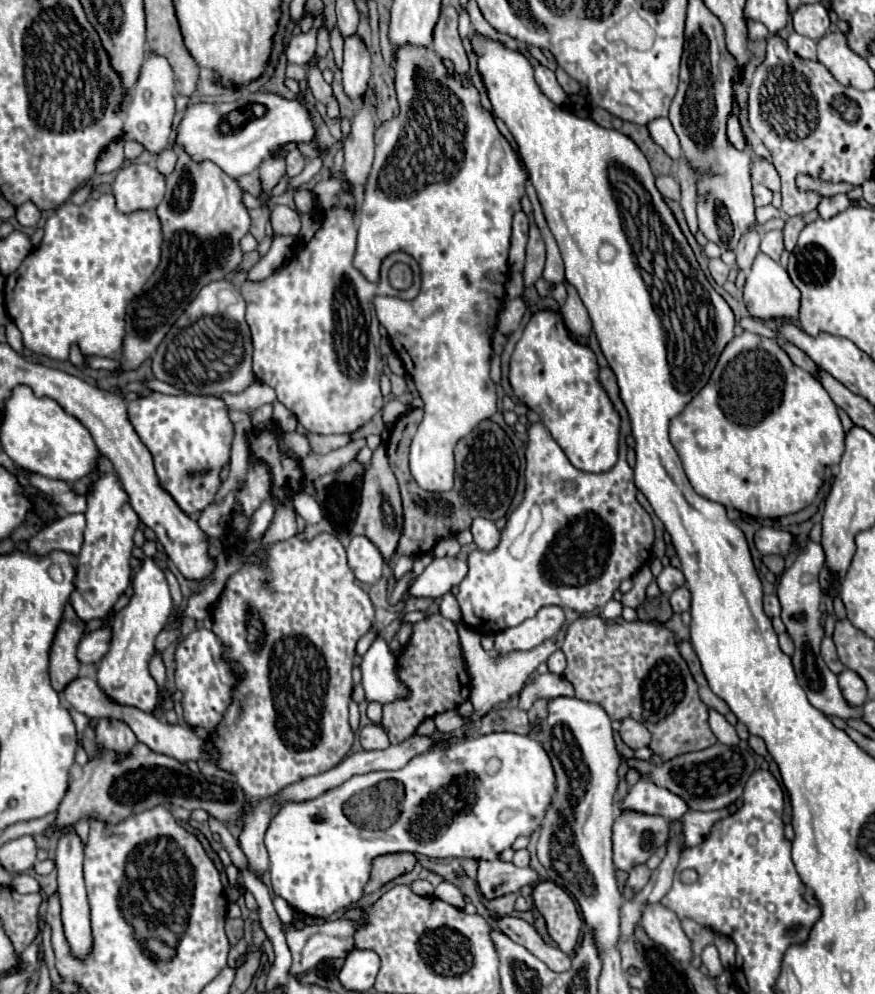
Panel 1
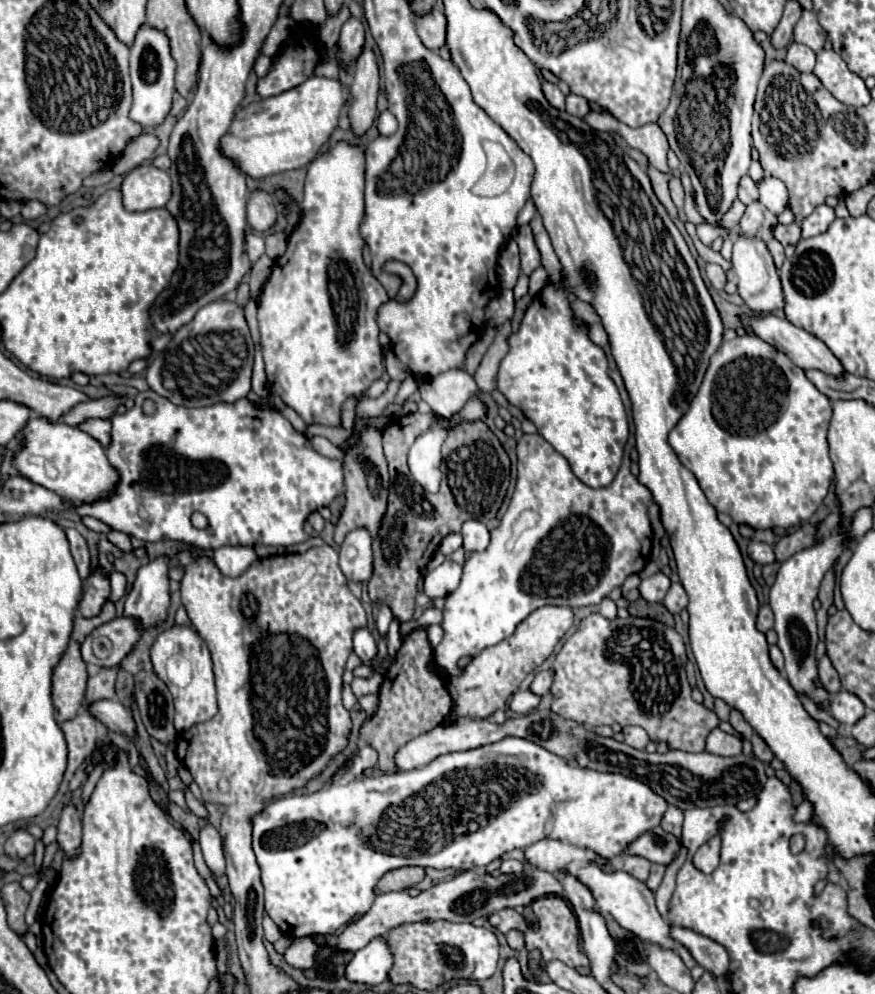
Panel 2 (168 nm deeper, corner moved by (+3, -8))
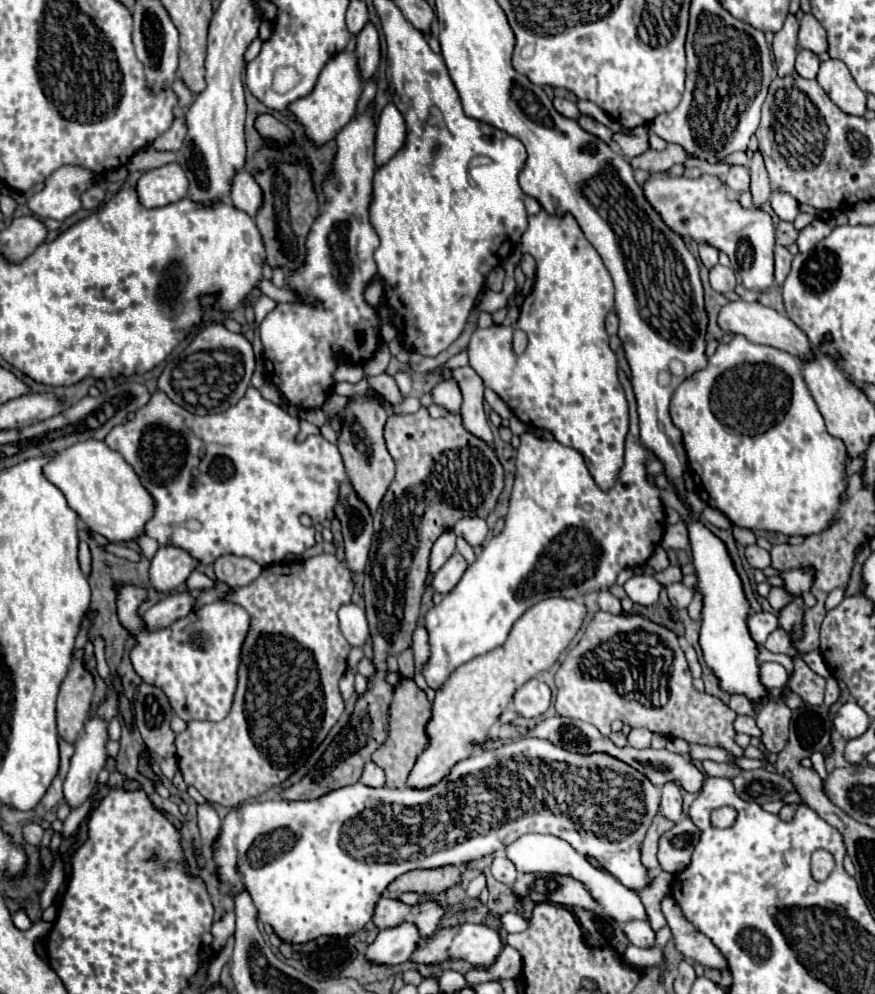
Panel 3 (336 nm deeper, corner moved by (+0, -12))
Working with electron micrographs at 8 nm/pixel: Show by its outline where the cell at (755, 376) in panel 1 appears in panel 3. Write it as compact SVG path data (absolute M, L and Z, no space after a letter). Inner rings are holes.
M735 334L733 340L729 344L721 344L717 348L717 352L709 358L709 364L705 370L699 370L693 378L685 380L673 394L671 398L671 420L673 424L683 432L683 444L687 450L687 458L689 458L689 468L691 468L691 476L695 482L695 492L699 494L699 498L709 504L711 508L721 510L735 526L741 528L749 528L749 530L767 530L767 532L781 532L787 536L809 536L815 532L825 530L825 526L829 526L833 522L835 510L839 506L839 496L845 490L845 462L847 462L847 450L845 444L837 438L833 438L827 430L825 430L825 422L821 418L821 412L803 380L803 372L799 366L799 360L783 350L771 348L771 346L761 346L761 344L753 344L749 342L745 336Z

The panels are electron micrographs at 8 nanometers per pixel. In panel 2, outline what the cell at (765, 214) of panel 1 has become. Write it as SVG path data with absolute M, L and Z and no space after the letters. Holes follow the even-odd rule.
M734 200L734 204L730 206L730 210L722 216L722 222L718 222L716 226L722 228L722 230L728 230L728 224L736 224L736 222L742 218L744 208L746 208L746 206L744 206L740 200Z

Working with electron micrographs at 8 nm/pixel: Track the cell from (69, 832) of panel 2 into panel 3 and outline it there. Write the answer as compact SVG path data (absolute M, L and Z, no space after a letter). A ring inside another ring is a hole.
M91 718L85 722L85 734L75 742L75 754L71 758L71 768L63 784L65 802L71 810L79 808L93 792L97 784L97 774L105 766L107 758L107 722L101 718Z

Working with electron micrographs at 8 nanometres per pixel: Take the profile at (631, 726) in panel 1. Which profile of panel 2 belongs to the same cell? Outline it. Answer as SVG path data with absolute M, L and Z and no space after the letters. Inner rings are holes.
M626 726L626 728L622 728L622 732L624 732L624 736L626 736L626 744L628 746L632 746L632 748L638 748L638 750L642 750L642 748L646 748L646 744L648 744L648 734L646 734L646 730L642 730L640 726Z

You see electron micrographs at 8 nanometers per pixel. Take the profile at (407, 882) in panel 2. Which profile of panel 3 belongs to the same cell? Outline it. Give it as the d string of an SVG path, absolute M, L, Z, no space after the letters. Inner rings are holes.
M443 866L433 870L411 870L395 878L383 896L397 898L403 892L417 892L417 894L439 894L451 886L459 884L459 868L457 866Z

